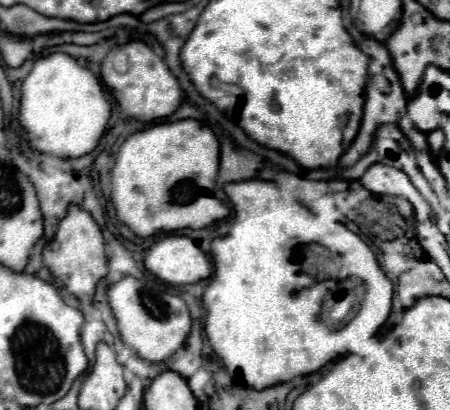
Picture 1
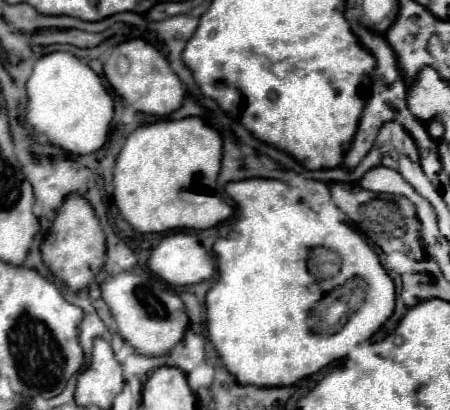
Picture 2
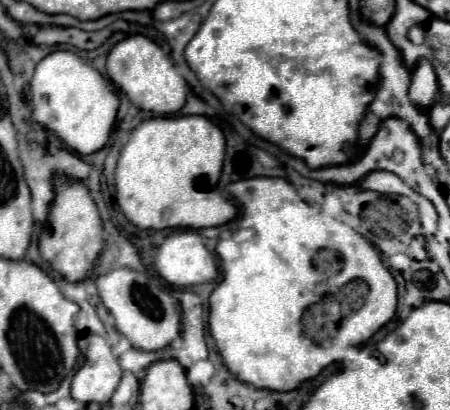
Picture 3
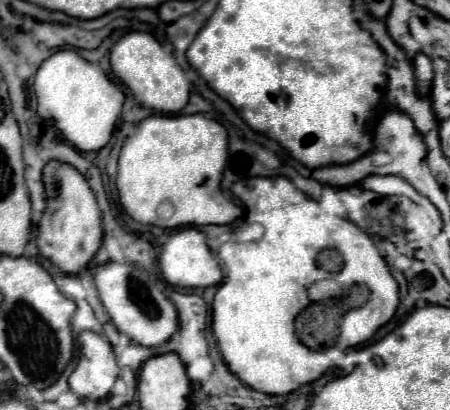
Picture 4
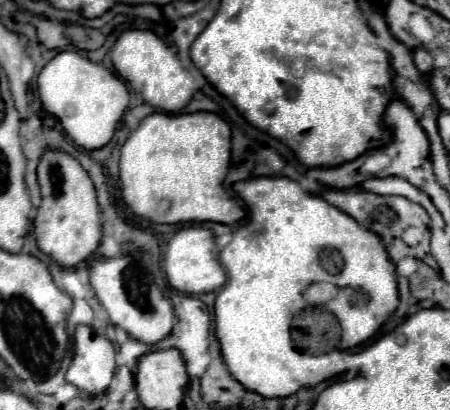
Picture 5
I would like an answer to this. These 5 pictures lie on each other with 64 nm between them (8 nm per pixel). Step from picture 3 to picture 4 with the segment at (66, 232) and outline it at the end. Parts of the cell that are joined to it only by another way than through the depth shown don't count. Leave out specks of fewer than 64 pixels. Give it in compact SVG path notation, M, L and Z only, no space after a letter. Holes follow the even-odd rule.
M50 160L42 170L42 182L46 188L46 208L38 222L38 250L62 272L78 274L102 242L102 214L96 204L96 196L86 176L68 162Z

